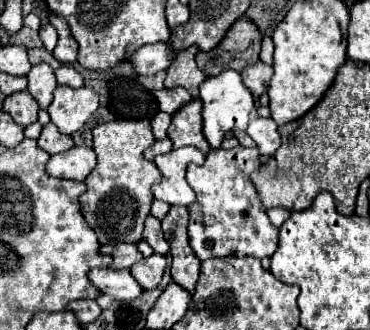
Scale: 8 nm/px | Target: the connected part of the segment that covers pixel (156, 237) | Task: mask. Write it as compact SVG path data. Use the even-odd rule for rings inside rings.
M149 216L145 220L145 230L143 230L143 240L157 252L157 254L167 254L169 252L169 244L165 242L165 236L161 234L161 222L153 216Z

